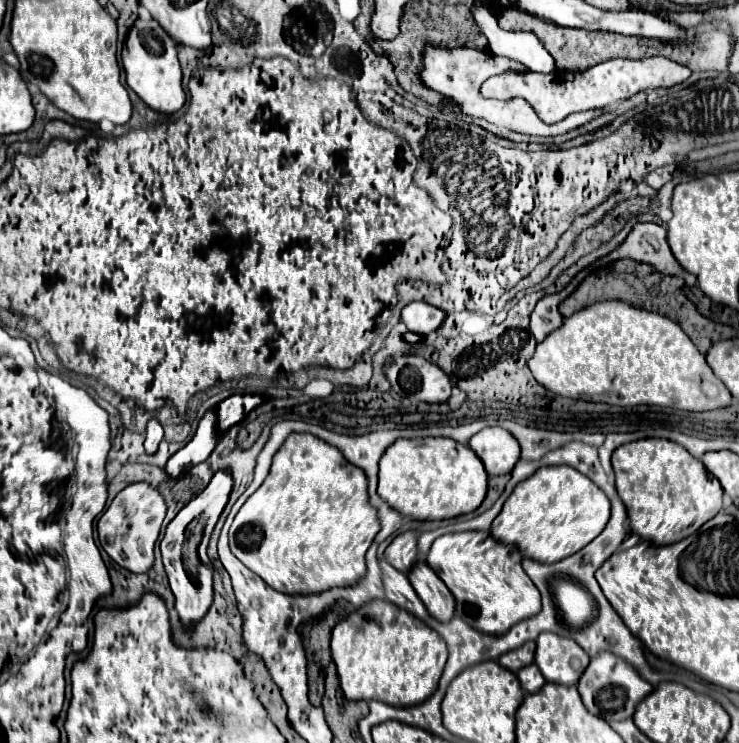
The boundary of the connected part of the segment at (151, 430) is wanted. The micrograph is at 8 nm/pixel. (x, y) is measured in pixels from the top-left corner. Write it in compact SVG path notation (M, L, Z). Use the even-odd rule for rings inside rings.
M151 419L151 421L147 423L147 435L145 435L145 449L147 449L147 455L151 455L151 453L157 451L161 439L163 439L163 427L159 425L157 419Z

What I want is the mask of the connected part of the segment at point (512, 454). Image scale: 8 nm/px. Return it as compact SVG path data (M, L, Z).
M501 427L481 429L471 437L469 447L483 461L489 475L511 473L511 469L519 461L519 443Z

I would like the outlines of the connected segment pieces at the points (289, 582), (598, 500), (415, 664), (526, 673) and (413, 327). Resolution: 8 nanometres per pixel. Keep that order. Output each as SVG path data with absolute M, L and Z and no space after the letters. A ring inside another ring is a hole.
M291 433L273 457L271 471L263 485L245 501L237 513L229 547L233 555L257 573L267 585L283 593L319 593L331 587L355 585L367 573L365 553L379 533L377 509L369 503L367 475L351 465L337 447L309 433Z
M569 465L539 467L529 479L517 483L493 521L491 535L503 543L519 545L523 557L557 563L583 549L605 529L609 509L607 495L577 469Z
M387 599L367 601L339 621L331 635L331 651L347 699L379 699L393 707L417 705L431 697L447 661L443 637Z
M535 663L519 669L517 677L519 677L519 683L521 683L521 687L523 687L525 693L535 693L535 691L539 691L545 685L545 679L539 673L539 669L537 669Z
M413 301L403 307L401 319L409 327L409 331L417 335L429 335L443 325L445 313L425 301Z

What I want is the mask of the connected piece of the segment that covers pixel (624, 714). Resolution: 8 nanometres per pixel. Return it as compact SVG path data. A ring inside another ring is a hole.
M605 651L591 657L591 663L581 675L577 689L587 711L611 723L611 721L631 719L639 701L643 701L643 697L647 697L653 691L653 685L645 681L639 673L635 673L635 669L627 665L627 661L623 661L621 657L615 657L611 651Z

